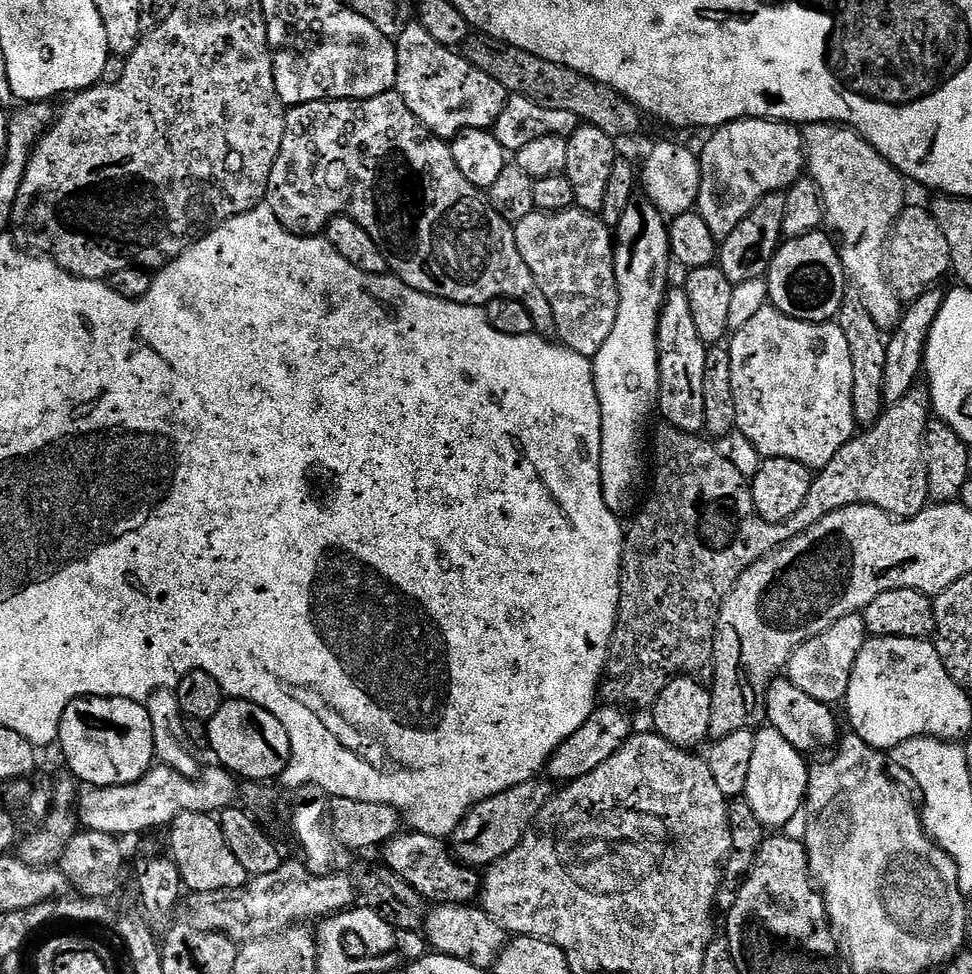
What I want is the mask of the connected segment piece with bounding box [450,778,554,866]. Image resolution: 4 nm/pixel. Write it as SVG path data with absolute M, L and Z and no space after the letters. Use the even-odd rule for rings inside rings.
M533 778L524 784L507 788L504 792L497 792L494 798L469 810L450 837L453 857L469 866L491 866L502 860L506 854L510 854L510 850L514 850L524 841L528 825L535 820L542 806L546 806L546 802L553 799L553 785L543 784L542 781L543 779Z

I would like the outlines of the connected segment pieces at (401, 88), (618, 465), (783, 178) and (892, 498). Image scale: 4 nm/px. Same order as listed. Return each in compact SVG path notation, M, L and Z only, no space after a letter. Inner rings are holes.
M413 20L400 32L395 45L394 90L433 135L452 140L467 128L495 127L510 93L494 78L478 70L459 51L436 42L418 20Z
M625 208L618 221L618 239L616 250L616 289L620 295L618 314L610 338L602 345L602 350L594 357L592 372L596 378L596 392L599 394L600 417L602 418L602 450L600 451L600 481L606 506L618 517L627 517L632 507L637 507L632 495L636 492L636 483L640 480L640 435L644 432L644 423L648 415L654 412L660 398L660 354L657 348L661 311L665 305L666 293L669 291L668 264L670 249L668 247L668 230L666 220L659 209Z
M751 118L747 120L733 120L731 124L723 124L721 128L715 129L711 133L712 136L704 144L704 149L699 149L698 157L701 166L701 190L698 194L697 202L695 205L695 211L700 213L701 218L706 222L706 226L710 226L710 230L718 238L723 238L730 235L730 233L738 226L738 222L742 222L746 219L754 209L761 207L762 201L760 199L763 196L768 196L771 192L781 190L787 190L796 183L797 180L801 179L802 173L806 168L806 145L801 129L797 125L790 124L787 122L777 122L775 120L753 120Z
M913 390L901 401L889 405L876 424L865 431L867 441L860 436L842 446L830 463L813 477L810 493L797 514L781 523L770 523L768 528L788 528L788 524L796 524L796 532L792 534L799 539L813 531L826 515L852 505L876 505L901 520L912 518L927 508L930 494L925 460L930 400L920 392Z

